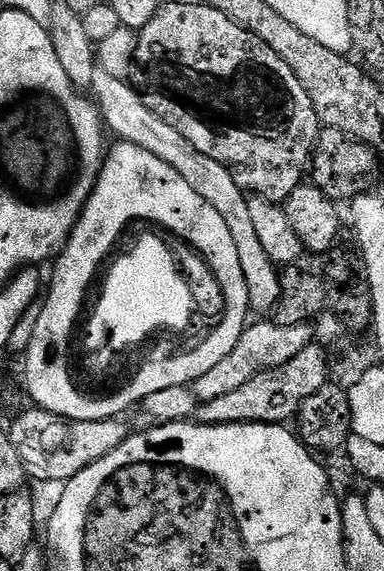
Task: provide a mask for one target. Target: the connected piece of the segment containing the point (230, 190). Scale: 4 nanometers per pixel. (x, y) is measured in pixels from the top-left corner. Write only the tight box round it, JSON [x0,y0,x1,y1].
[92,67,282,314]

